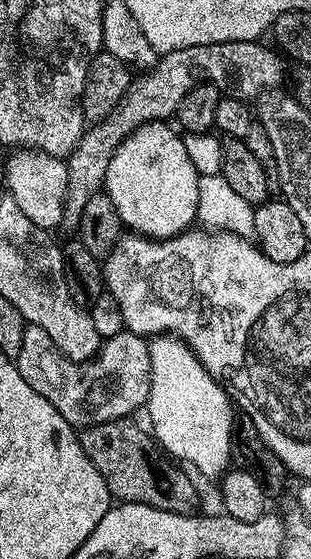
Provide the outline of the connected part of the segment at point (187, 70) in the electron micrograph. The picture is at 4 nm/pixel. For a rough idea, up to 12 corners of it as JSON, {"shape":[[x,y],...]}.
{"shape":[[254,42],[198,44],[137,75],[69,155],[63,229],[79,231],[114,152],[200,82],[256,100],[285,81]]}

